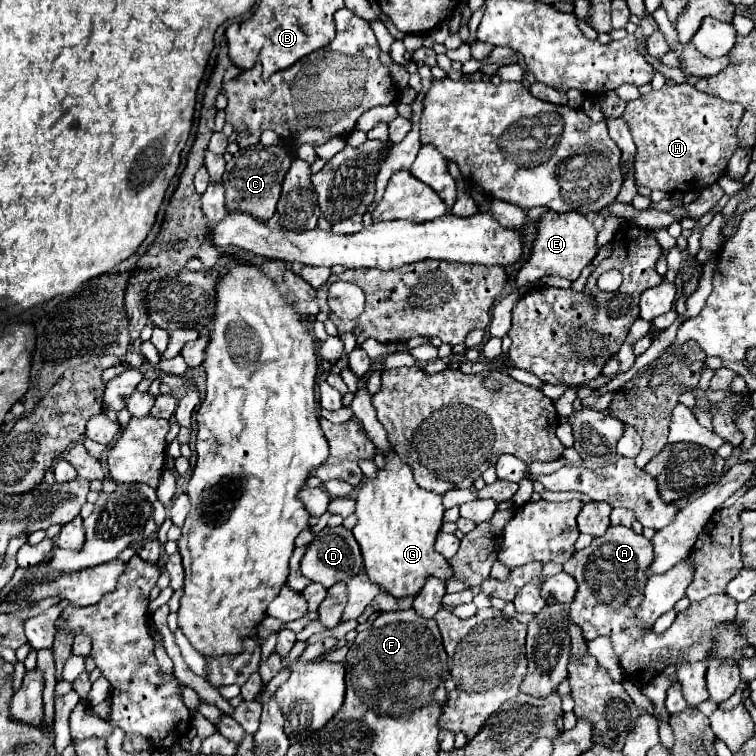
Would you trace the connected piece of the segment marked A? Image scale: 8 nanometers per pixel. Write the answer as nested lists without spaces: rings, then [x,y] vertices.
[[[608,526],[608,530],[594,538],[592,544],[576,554],[564,564],[564,570],[578,582],[578,592],[570,604],[570,618],[582,628],[586,640],[596,636],[610,636],[616,654],[620,656],[620,666],[628,680],[648,684],[652,682],[668,664],[676,660],[706,660],[716,644],[716,632],[720,624],[732,624],[736,618],[736,600],[726,594],[714,594],[700,602],[690,604],[690,612],[678,612],[672,626],[662,632],[640,632],[632,622],[632,612],[642,600],[646,586],[646,568],[652,562],[652,544],[642,534],[636,534],[626,526]]]

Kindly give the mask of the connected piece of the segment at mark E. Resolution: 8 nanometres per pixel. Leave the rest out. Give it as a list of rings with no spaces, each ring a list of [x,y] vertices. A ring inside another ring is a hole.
[[[546,212],[536,222],[536,238],[532,244],[532,252],[516,276],[516,286],[518,288],[526,286],[544,276],[564,276],[574,282],[594,256],[596,256],[596,230],[582,214]]]

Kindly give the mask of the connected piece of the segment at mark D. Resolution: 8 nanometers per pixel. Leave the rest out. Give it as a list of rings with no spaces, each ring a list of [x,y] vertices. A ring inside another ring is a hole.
[[[326,526],[320,534],[316,534],[316,538],[308,544],[306,554],[302,556],[300,562],[300,572],[312,582],[320,582],[324,588],[330,588],[332,584],[354,576],[356,572],[360,572],[360,568],[362,568],[360,546],[354,540],[352,532],[346,530],[344,526],[336,526],[336,528]]]

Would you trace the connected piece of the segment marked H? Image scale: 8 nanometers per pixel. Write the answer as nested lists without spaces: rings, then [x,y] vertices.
[[[664,84],[660,90],[652,90],[636,100],[630,100],[624,110],[624,120],[630,126],[632,138],[636,142],[636,166],[634,176],[638,186],[648,186],[650,190],[662,192],[702,192],[710,184],[718,182],[726,174],[730,156],[736,152],[736,124],[742,118],[744,108],[740,104],[724,102],[722,98],[698,92],[692,84]]]

